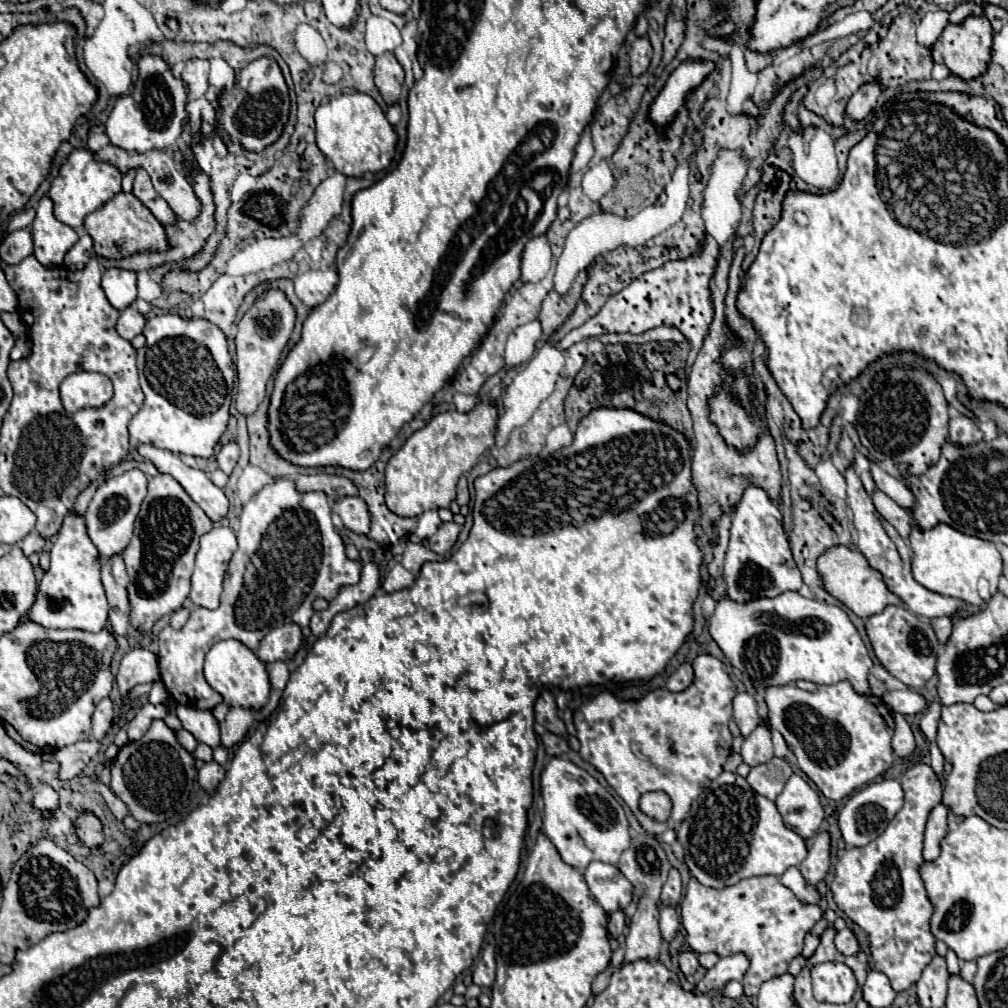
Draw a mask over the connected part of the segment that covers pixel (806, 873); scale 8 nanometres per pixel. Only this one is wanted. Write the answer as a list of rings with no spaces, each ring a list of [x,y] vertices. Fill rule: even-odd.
[[[819,831],[809,847],[809,855],[805,857],[805,861],[799,865],[799,871],[803,873],[803,877],[817,885],[829,871],[831,867],[831,835],[827,831]]]

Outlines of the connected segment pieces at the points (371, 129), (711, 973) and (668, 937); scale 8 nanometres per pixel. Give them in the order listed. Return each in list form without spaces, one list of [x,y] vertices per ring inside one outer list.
[[[343,93],[337,99],[321,103],[315,111],[317,147],[333,163],[335,171],[347,177],[383,171],[391,165],[397,147],[397,133],[387,121],[383,109],[363,93]]]
[[[729,955],[729,957],[721,957],[717,961],[715,967],[711,967],[707,971],[707,975],[703,977],[703,981],[695,987],[695,993],[707,993],[715,987],[721,987],[725,985],[727,981],[731,979],[737,979],[741,981],[745,971],[747,971],[749,963],[747,963],[747,957],[745,955]]]
[[[663,907],[661,909],[661,919],[659,919],[659,929],[663,935],[663,941],[671,943],[675,939],[675,935],[679,933],[679,913],[673,907]]]

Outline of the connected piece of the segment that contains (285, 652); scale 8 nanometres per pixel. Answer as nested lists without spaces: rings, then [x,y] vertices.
[[[285,623],[283,627],[269,631],[261,639],[261,647],[257,651],[257,657],[265,663],[291,659],[291,655],[295,655],[295,651],[301,647],[301,643],[303,643],[301,627],[295,623]]]

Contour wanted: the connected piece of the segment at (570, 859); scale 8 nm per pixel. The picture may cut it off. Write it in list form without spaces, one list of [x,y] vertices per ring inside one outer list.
[[[559,757],[549,759],[539,783],[545,803],[543,833],[555,845],[561,859],[575,869],[585,869],[591,861],[615,865],[631,843],[629,823],[621,803],[585,769]]]

